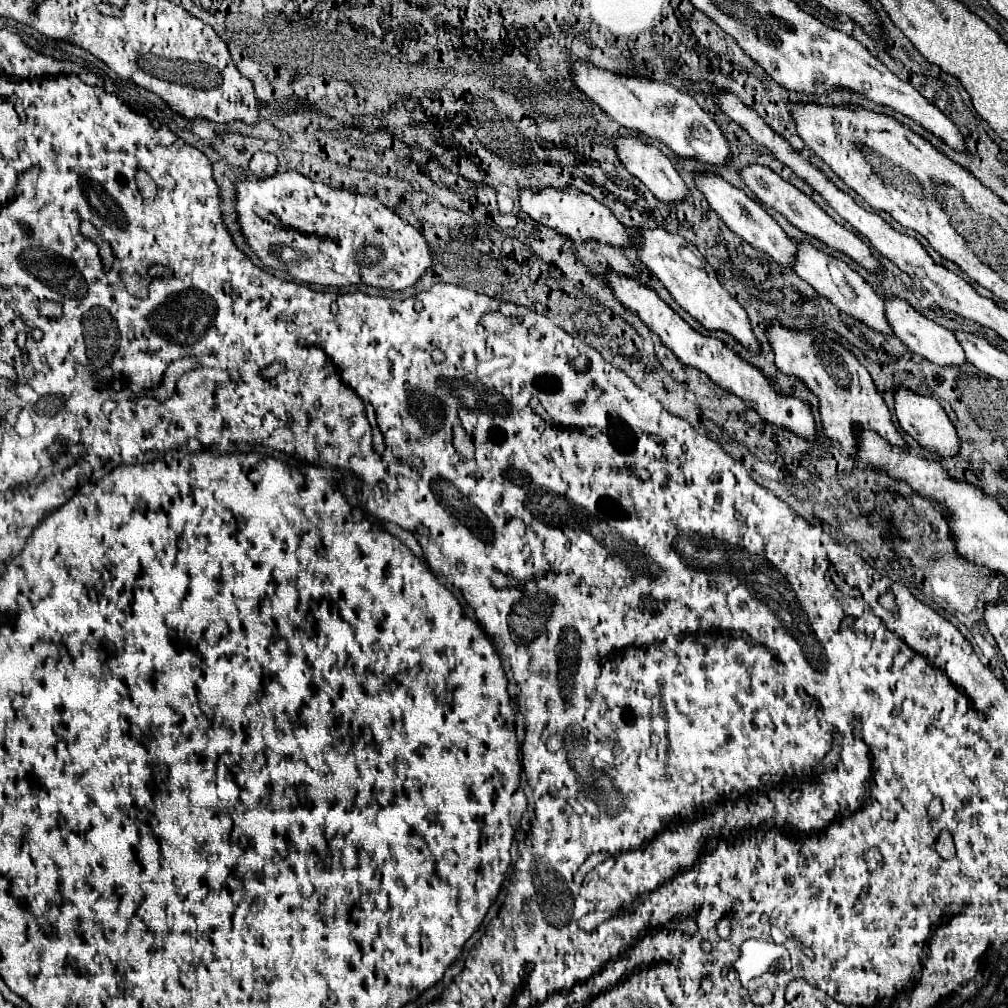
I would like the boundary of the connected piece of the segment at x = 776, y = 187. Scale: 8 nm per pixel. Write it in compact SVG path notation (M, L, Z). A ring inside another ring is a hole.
M749 164L745 168L739 170L741 180L745 182L745 186L759 198L759 202L763 202L769 208L775 208L777 212L781 212L793 226L797 226L799 230L803 230L805 234L819 238L821 242L825 242L827 246L845 252L849 258L853 258L855 262L859 262L861 266L865 266L869 272L875 272L879 268L879 262L873 258L873 252L869 250L869 246L851 230L847 230L845 226L837 224L827 212L823 212L807 194L803 194L801 190L797 190L793 184L785 182L779 174L775 174L773 170L761 166L761 164Z

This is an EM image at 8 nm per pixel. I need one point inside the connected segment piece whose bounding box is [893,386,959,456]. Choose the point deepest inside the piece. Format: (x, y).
(922, 418)

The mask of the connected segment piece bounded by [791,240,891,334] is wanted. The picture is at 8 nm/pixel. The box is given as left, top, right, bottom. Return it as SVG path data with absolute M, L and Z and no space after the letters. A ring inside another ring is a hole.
M793 240L793 244L795 244L797 252L795 252L795 258L793 258L795 262L793 262L791 268L793 268L793 272L801 280L809 282L819 294L829 298L841 312L845 312L845 314L865 322L867 326L871 326L871 328L875 328L875 330L879 330L883 334L891 332L891 328L887 326L885 314L883 314L885 310L883 310L881 298L875 294L875 290L855 270L851 270L843 260L817 250L811 242L797 242L797 240Z

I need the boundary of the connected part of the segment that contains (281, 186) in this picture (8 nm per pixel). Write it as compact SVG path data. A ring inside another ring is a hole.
M277 172L263 180L239 180L235 186L237 222L247 246L267 268L287 272L297 282L323 286L349 286L363 282L377 288L403 290L413 286L431 266L431 252L425 238L373 196L331 188L323 182L313 182L299 172Z

